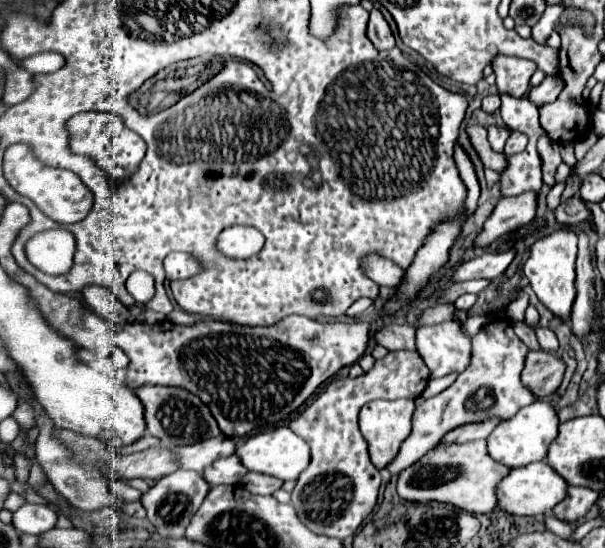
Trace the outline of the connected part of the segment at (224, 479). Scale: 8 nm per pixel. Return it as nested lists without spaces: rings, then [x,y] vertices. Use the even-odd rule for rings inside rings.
[[[235,454],[227,456],[227,458],[219,458],[211,466],[207,466],[207,470],[203,470],[203,478],[211,486],[237,484],[245,474],[247,474],[247,468],[241,464],[239,456],[235,456]]]

